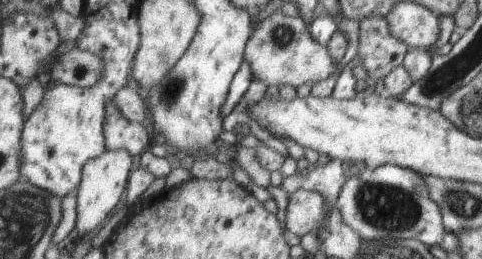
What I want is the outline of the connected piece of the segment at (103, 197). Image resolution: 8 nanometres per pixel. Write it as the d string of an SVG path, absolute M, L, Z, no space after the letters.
M110 151L104 153L102 157L88 161L84 165L82 182L77 192L77 222L75 228L77 235L81 238L86 233L96 231L102 227L104 219L116 209L116 205L122 201L124 191L131 180L130 171L134 167L134 159L128 151Z

